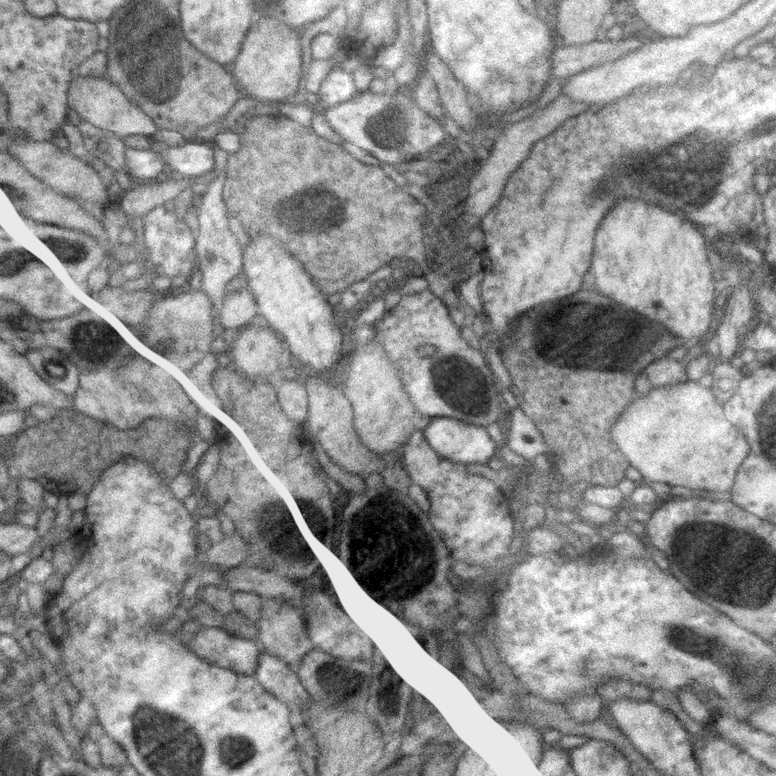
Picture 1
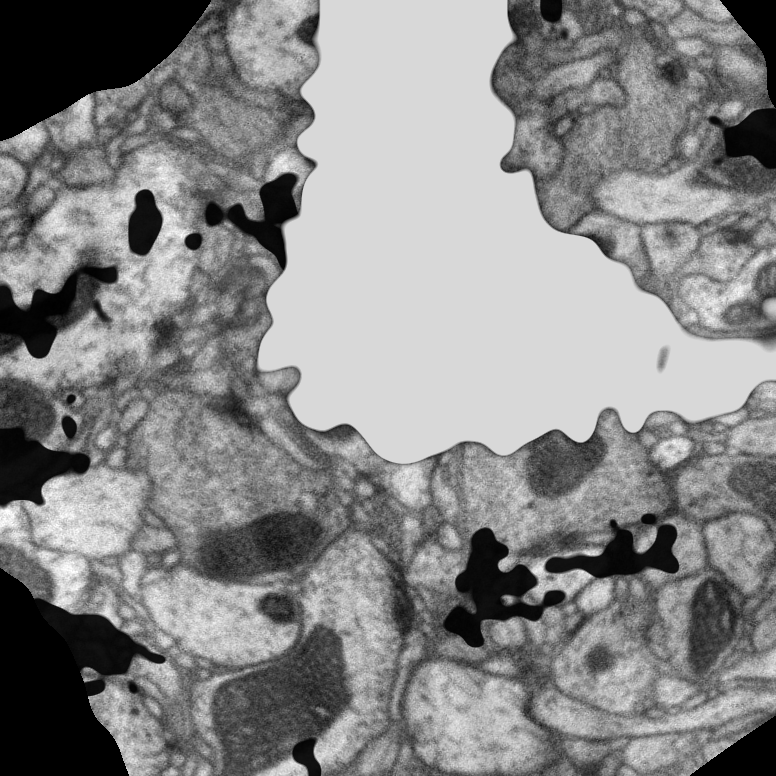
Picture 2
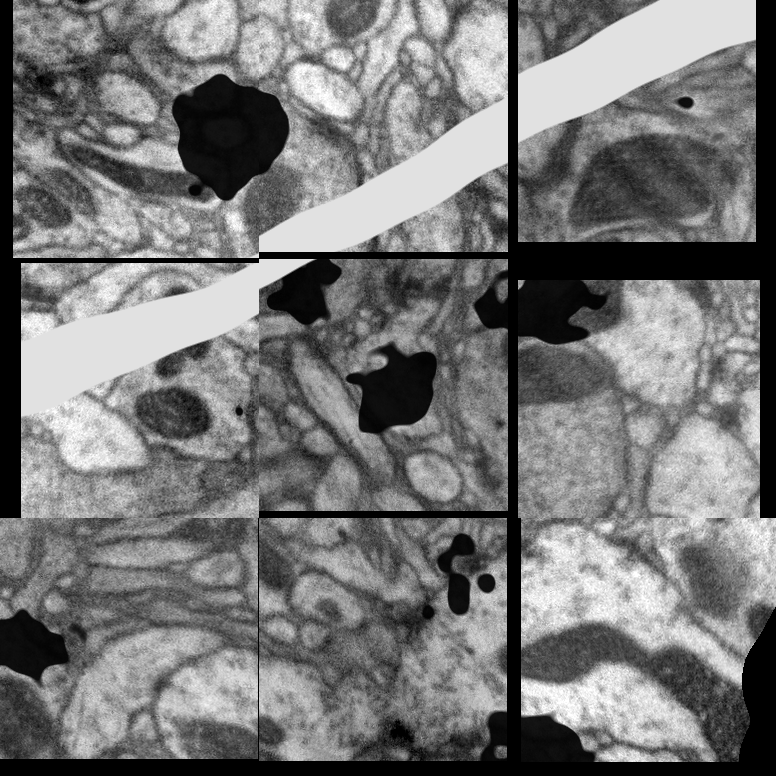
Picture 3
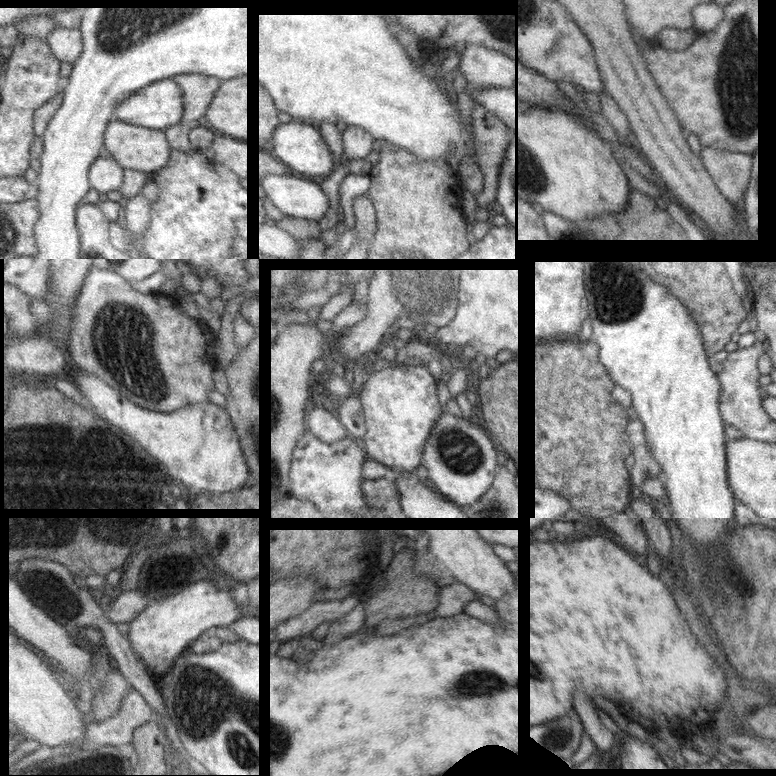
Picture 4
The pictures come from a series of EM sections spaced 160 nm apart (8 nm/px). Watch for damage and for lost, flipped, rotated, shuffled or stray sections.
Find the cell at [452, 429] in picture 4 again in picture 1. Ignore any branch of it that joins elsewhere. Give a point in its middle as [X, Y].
[464, 443]

